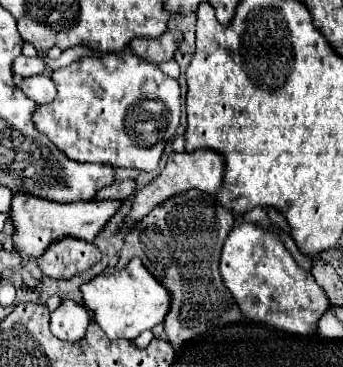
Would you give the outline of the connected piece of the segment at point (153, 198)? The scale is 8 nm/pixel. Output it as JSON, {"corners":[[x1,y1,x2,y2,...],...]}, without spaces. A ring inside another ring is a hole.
{"corners":[[195,149,191,153,187,153,187,151,183,151,183,153,171,153,169,159,167,159,167,165,159,173,159,177,153,179,149,185,145,185,141,191,137,191,135,201,133,201,133,211,127,217,127,225,137,223,157,203,173,197,175,193,183,193,183,191,189,191,193,187,199,189,199,191,205,191,205,193,217,193,219,187,221,187,223,175,225,175,225,159,223,159,221,153,217,155,217,151,213,151,213,149]]}

